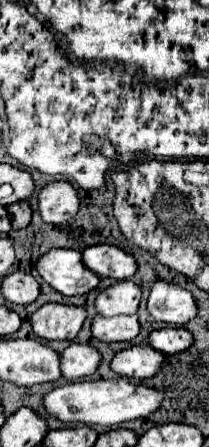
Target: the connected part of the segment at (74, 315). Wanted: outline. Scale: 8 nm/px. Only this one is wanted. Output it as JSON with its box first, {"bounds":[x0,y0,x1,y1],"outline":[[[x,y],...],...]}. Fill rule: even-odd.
{"bounds":[33,303,87,341],"outline":[[[45,303],[33,317],[33,333],[47,341],[73,341],[85,321],[87,313],[83,307],[71,307],[61,303]]]}

